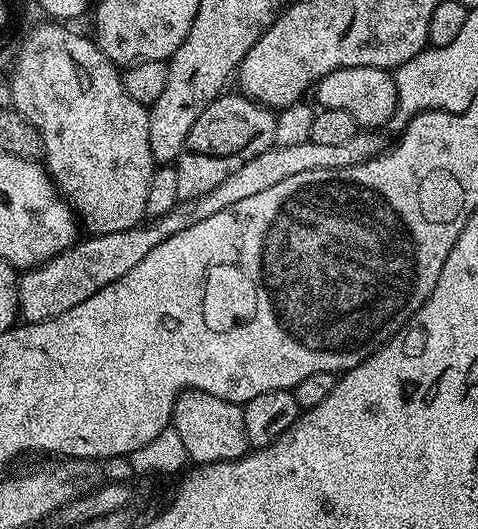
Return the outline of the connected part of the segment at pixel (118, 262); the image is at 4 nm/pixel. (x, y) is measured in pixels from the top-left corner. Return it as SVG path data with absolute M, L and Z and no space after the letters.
M358 131L351 135L351 139L343 139L343 143L307 140L298 145L277 145L243 163L243 167L227 175L227 179L223 179L223 183L216 185L210 193L182 200L168 213L154 216L150 225L141 223L131 229L89 235L86 241L78 240L45 264L20 274L17 283L17 308L20 316L32 323L46 321L55 315L71 311L75 303L83 303L83 299L95 295L95 291L127 275L127 271L131 271L131 267L135 267L135 263L139 263L139 259L143 259L147 251L151 251L151 247L159 247L163 239L171 239L171 235L199 223L199 219L207 219L207 215L215 215L215 211L223 211L223 207L231 207L231 203L239 203L239 199L251 199L251 195L259 195L259 191L267 191L267 187L275 187L277 183L283 183L293 175L303 175L303 171L327 171L362 165L370 157L382 152L381 135L377 131Z

